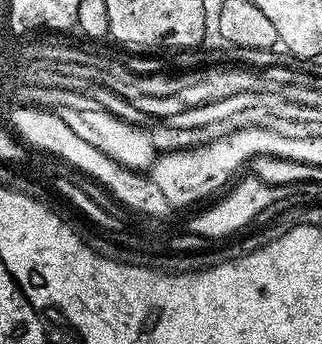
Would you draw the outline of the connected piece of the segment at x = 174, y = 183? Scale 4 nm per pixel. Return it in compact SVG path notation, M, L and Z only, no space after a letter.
M244 129L233 130L224 136L211 140L214 141L212 143L200 143L189 149L163 152L153 160L148 175L165 194L171 208L192 205L220 188L223 190L233 180L232 175L250 163L248 158L244 157L244 145L240 145Z

